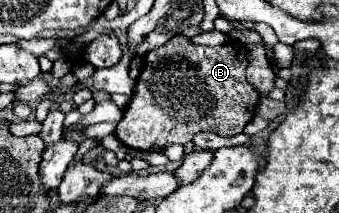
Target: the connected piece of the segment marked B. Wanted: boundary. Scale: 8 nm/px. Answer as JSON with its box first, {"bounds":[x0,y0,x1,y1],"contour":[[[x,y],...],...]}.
{"bounds":[117,37,259,151],"contour":[[[173,37],[145,55],[135,93],[117,125],[117,139],[137,151],[161,151],[169,143],[185,145],[199,131],[233,137],[253,119],[259,91],[247,81],[247,49],[233,41],[221,47],[193,45],[185,37]]]}

